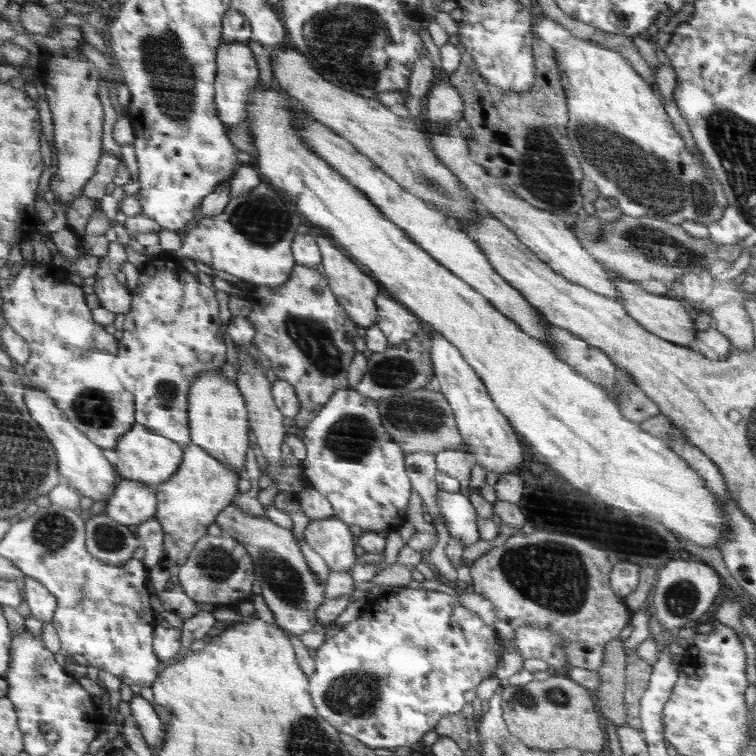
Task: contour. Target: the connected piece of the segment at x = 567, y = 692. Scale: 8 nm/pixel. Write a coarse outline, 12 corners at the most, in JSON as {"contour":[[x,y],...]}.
{"contour":[[566,674],[504,683],[511,737],[601,753],[590,692]]}

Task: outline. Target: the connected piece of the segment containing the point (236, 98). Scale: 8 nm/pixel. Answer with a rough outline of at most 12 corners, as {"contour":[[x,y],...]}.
{"contour":[[248,42],[216,56],[217,115],[225,128],[247,120],[258,65]]}

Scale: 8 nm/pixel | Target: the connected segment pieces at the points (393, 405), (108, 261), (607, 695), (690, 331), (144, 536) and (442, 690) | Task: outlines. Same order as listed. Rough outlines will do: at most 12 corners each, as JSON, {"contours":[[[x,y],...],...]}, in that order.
{"contours":[[[439,390],[380,400],[383,426],[406,455],[465,442]],[[123,242],[102,258],[95,294],[100,307],[130,314],[133,291],[118,282],[128,261]],[[623,642],[606,644],[595,690],[604,720],[627,723]],[[615,278],[618,301],[645,330],[682,346],[698,337],[680,297]],[[157,517],[135,528],[151,569],[166,557],[165,531]],[[446,593],[370,599],[318,647],[318,714],[422,740],[492,676],[496,632]]]}

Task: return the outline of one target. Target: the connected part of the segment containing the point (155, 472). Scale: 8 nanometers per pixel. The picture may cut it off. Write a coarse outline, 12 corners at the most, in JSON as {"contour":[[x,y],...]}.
{"contour":[[140,423],[121,438],[121,479],[156,487],[185,461],[185,447]]}

